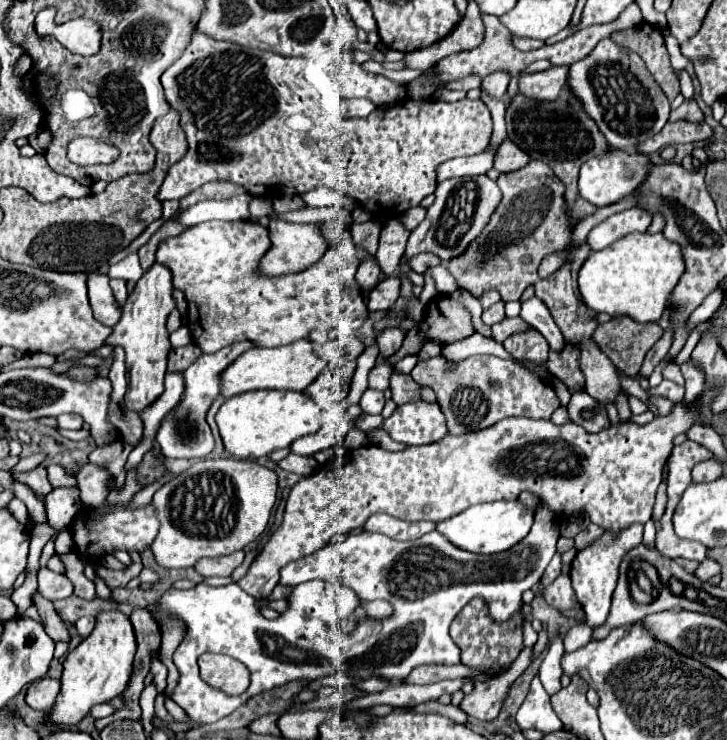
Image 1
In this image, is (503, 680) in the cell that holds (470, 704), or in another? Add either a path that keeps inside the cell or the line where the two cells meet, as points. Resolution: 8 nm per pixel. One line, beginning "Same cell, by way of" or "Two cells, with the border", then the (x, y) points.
Same cell, by way of (480, 700)

